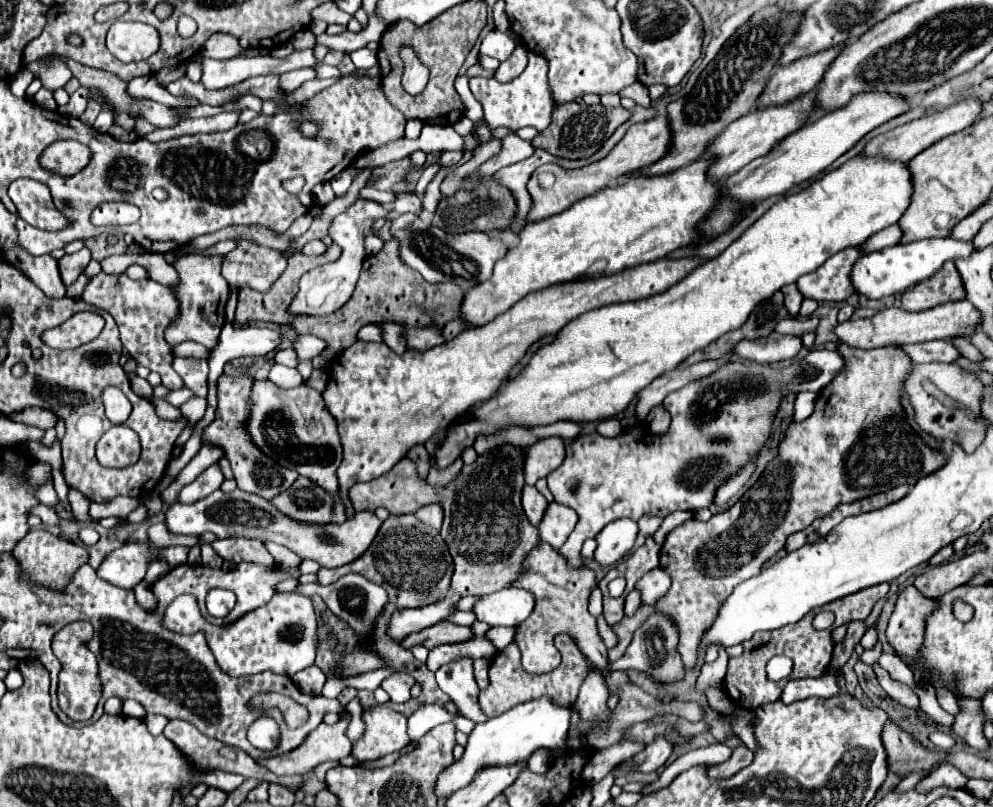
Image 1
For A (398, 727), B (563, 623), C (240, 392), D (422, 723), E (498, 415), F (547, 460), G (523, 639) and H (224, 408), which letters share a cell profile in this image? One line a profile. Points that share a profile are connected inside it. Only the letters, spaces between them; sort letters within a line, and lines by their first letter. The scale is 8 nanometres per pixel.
A
B G
C H
D
E
F

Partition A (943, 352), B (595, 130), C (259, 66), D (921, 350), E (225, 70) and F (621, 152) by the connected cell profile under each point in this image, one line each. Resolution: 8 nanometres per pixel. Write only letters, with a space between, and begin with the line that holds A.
A D
B
C E
F

